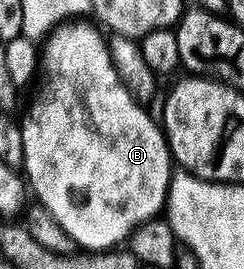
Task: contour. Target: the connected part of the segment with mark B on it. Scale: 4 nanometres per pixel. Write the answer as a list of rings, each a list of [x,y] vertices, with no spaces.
[[[73,18],[68,22],[60,23],[43,40],[43,47],[39,52],[39,83],[36,85],[37,93],[33,96],[33,101],[29,104],[29,113],[25,120],[20,121],[21,133],[23,134],[23,158],[25,167],[23,175],[28,187],[35,195],[36,203],[41,204],[52,214],[55,222],[67,230],[67,234],[73,239],[77,246],[117,246],[120,242],[128,241],[129,235],[137,229],[140,224],[160,217],[162,215],[165,199],[169,193],[169,180],[175,171],[175,161],[169,154],[169,144],[165,141],[165,134],[162,125],[156,119],[153,120],[145,113],[146,109],[138,104],[135,97],[119,82],[119,74],[115,74],[115,66],[111,62],[109,45],[106,37],[101,37],[100,27],[92,28],[89,24],[84,24],[85,20]]]

